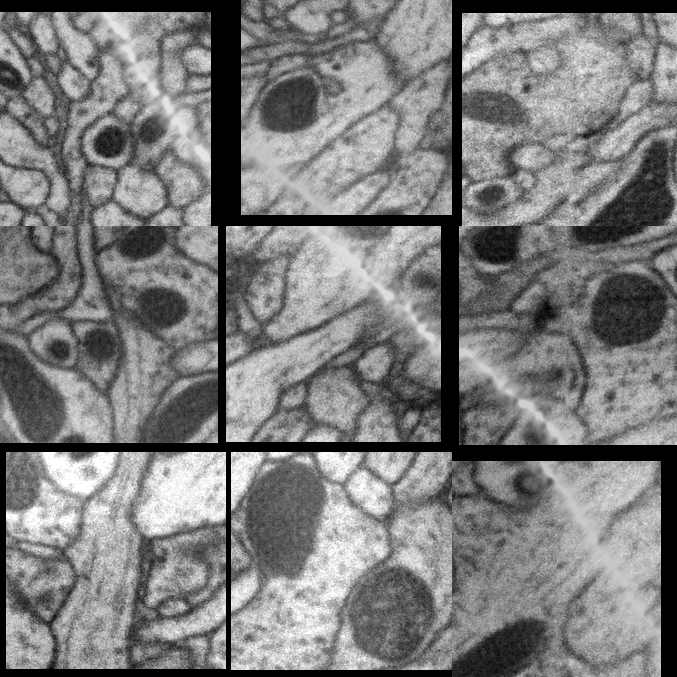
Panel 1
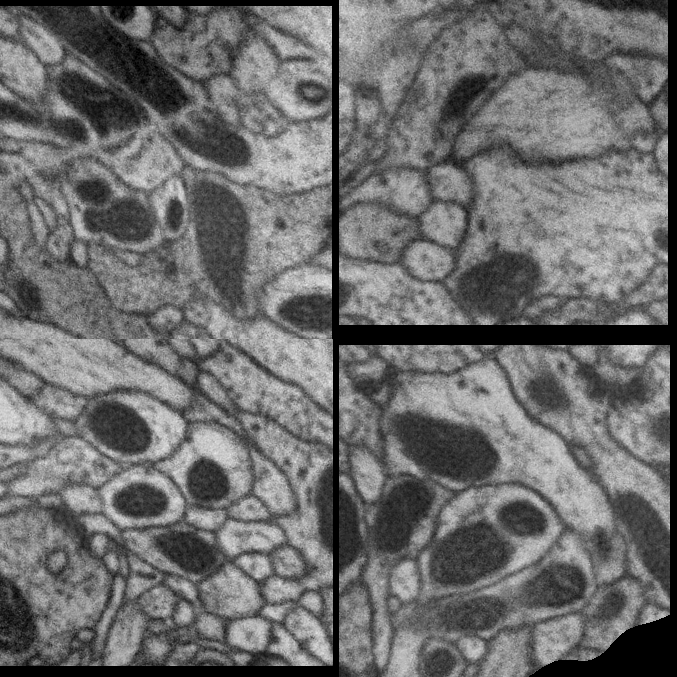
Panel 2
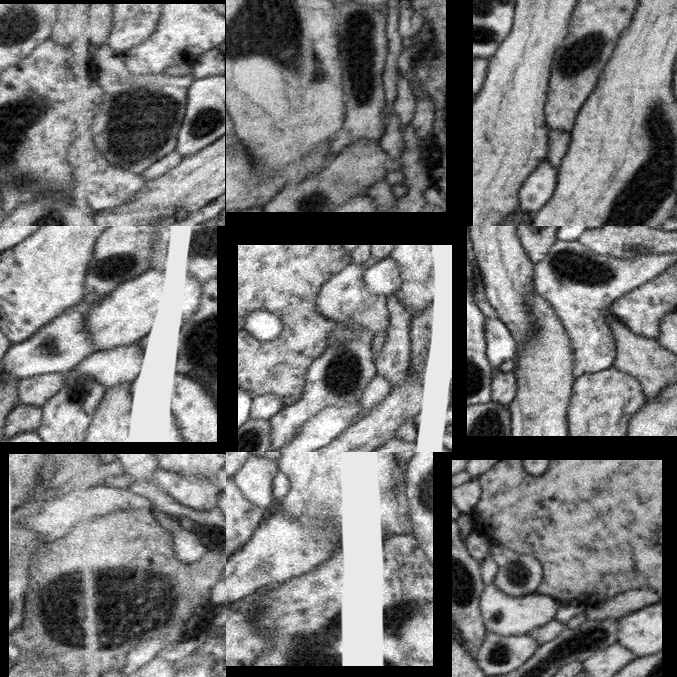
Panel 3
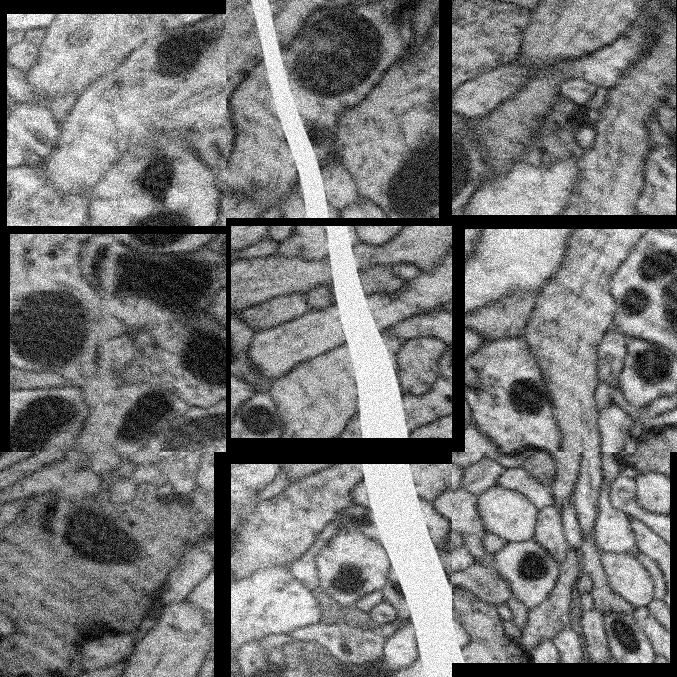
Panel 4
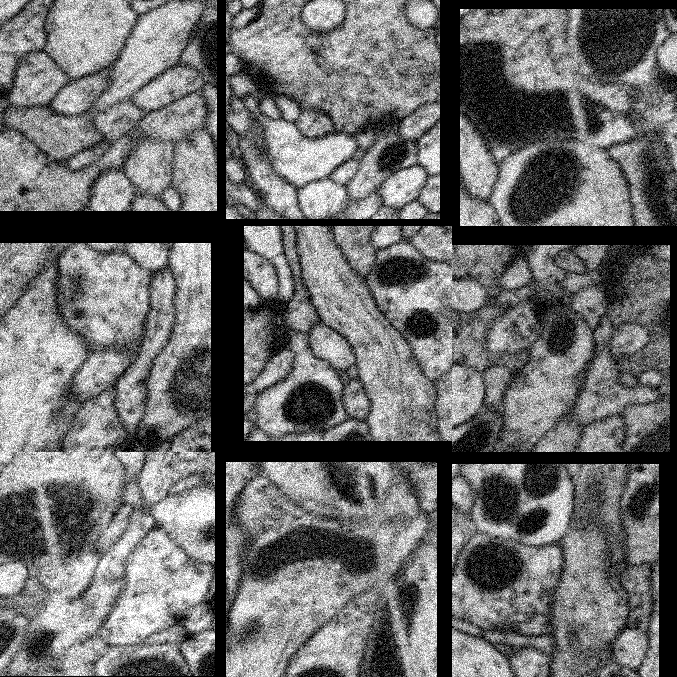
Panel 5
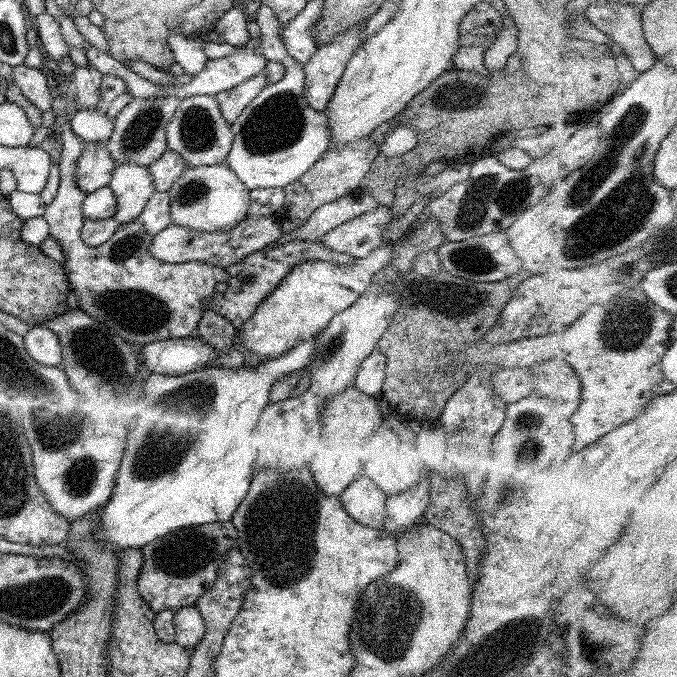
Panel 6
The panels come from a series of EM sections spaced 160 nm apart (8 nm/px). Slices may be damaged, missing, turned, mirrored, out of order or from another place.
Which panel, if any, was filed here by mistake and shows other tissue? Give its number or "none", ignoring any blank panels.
none

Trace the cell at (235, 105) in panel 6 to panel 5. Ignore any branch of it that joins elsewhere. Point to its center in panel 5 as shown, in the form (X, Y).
(389, 154)

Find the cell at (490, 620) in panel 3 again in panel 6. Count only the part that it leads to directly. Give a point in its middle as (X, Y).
(92, 125)

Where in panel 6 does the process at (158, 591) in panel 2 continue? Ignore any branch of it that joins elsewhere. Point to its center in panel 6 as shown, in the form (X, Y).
(85, 81)

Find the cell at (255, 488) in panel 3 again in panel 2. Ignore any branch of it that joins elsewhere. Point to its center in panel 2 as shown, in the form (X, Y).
(446, 222)

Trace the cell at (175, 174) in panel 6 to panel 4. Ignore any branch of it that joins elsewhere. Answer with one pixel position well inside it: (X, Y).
(457, 510)

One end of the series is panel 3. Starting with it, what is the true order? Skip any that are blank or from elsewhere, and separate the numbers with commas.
3, 5, 4, 1, 6, 2

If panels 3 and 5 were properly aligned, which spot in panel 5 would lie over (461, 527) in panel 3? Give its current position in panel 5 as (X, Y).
(243, 80)

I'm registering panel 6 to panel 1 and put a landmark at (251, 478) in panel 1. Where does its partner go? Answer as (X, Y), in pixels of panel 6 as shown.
(247, 479)

